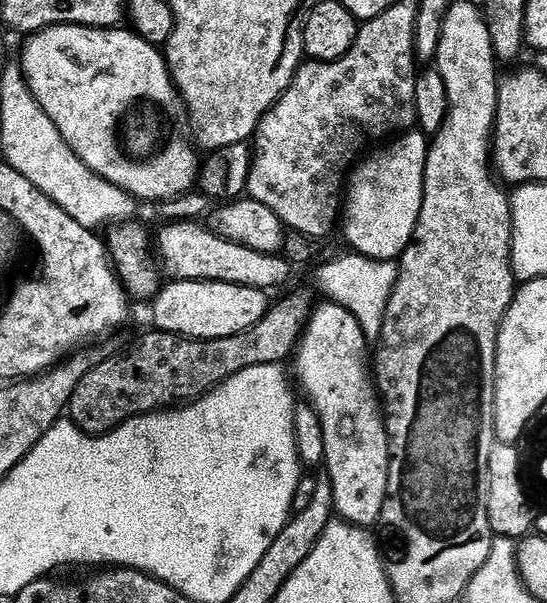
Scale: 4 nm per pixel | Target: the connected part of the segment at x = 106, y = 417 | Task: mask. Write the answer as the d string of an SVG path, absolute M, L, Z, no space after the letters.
M293 292L286 300L281 300L270 307L269 312L248 332L240 332L227 338L218 340L190 340L184 336L173 336L169 332L152 330L141 341L137 348L129 352L129 356L117 356L114 360L105 360L88 369L85 377L77 384L73 397L69 400L67 409L72 423L76 424L82 432L90 436L104 436L113 431L126 420L146 412L155 412L172 405L174 402L189 402L194 398L214 389L222 380L229 380L235 374L247 370L251 366L264 364L281 364L285 359L296 353L297 345L308 325L310 316L315 311L315 304L309 301L305 292Z

